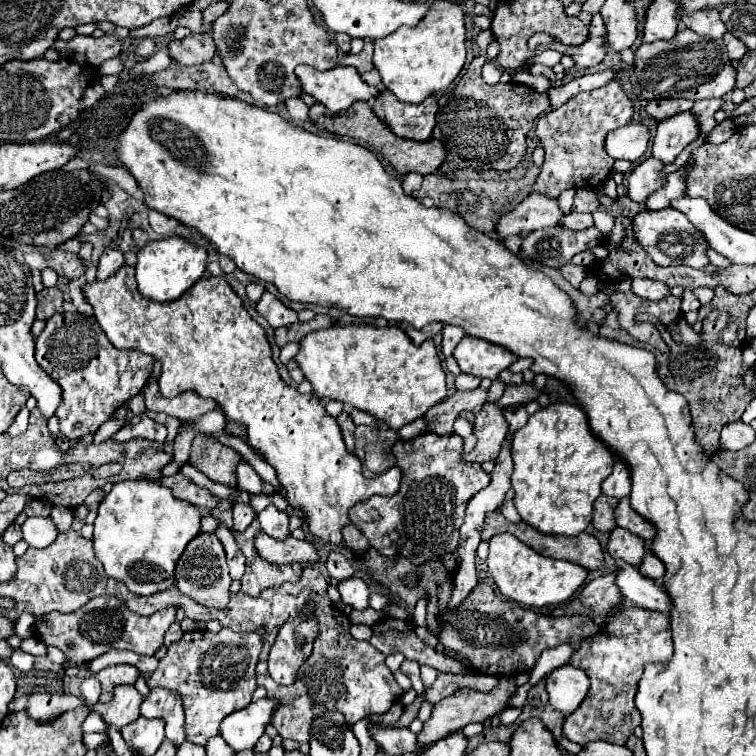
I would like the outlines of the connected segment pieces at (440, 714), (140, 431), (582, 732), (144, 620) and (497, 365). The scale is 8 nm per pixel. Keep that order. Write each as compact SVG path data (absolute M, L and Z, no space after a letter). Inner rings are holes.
M499 677L499 683L497 683L497 687L491 693L479 693L479 691L473 691L473 689L459 689L459 691L455 691L447 699L443 699L443 701L433 705L433 713L431 713L429 721L423 723L423 731L417 735L417 747L419 749L427 749L435 741L447 737L447 735L451 735L455 731L461 731L469 723L483 723L485 719L489 719L495 713L499 713L501 709L505 709L507 699L515 693L515 689L517 687L513 685L513 679Z
M145 413L137 415L131 425L127 427L121 427L111 439L115 441L131 441L131 439L153 439L153 441L159 441L163 443L165 441L165 435L167 435L167 429L163 423L157 423L153 419L149 419Z
M639 607L615 609L605 625L607 635L595 635L581 641L579 649L571 657L571 665L587 671L591 689L581 705L567 715L563 723L563 735L569 741L587 745L591 741L611 741L625 745L633 735L633 729L641 723L641 713L635 707L637 683L647 663L667 663L673 657L671 625L665 613L655 613ZM623 631L623 635L619 635Z
M99 597L87 601L87 605L83 605L73 613L49 613L41 617L35 623L35 637L41 639L45 645L53 645L61 649L67 661L75 661L83 665L109 649L127 649L141 655L153 655L163 645L163 635L169 629L171 621L175 621L173 607L143 617L131 613L115 597Z
M465 335L461 339L461 343L453 351L453 357L457 359L463 373L471 373L479 379L495 379L489 389L491 401L497 401L503 395L503 387L497 379L499 373L517 359L515 355L511 355L509 349L503 349L501 345L493 345L489 341L481 341L471 335Z

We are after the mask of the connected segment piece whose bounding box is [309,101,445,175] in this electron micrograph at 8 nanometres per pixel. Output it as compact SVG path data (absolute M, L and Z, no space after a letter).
M315 103L311 109L309 109L309 119L315 123L315 127L319 129L325 129L333 135L339 135L339 137L353 137L353 139L363 139L367 141L369 145L373 145L387 161L389 165L397 171L397 173L421 173L421 175L429 175L433 173L445 159L445 151L443 151L443 145L439 145L439 141L435 139L429 139L429 141L411 141L411 139L401 139L397 137L395 133L391 133L391 129L387 129L387 125L383 125L383 121L379 121L379 117L375 117L373 109L369 107L369 103L355 103L351 109L343 111L343 113L329 113L323 105Z

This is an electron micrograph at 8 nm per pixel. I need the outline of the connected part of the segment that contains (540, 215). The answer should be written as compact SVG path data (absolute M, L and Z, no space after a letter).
M531 193L513 211L501 215L495 221L495 235L499 241L505 241L511 235L527 235L535 229L553 227L561 217L563 213L559 211L557 199Z

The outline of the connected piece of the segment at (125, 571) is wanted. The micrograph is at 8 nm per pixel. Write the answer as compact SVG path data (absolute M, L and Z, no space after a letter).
M119 481L99 503L97 519L93 523L93 549L95 557L103 563L105 573L137 595L153 595L157 591L173 589L175 577L173 569L177 559L181 557L187 541L201 533L199 529L199 509L187 501L179 501L173 497L171 489L157 485L157 481Z

